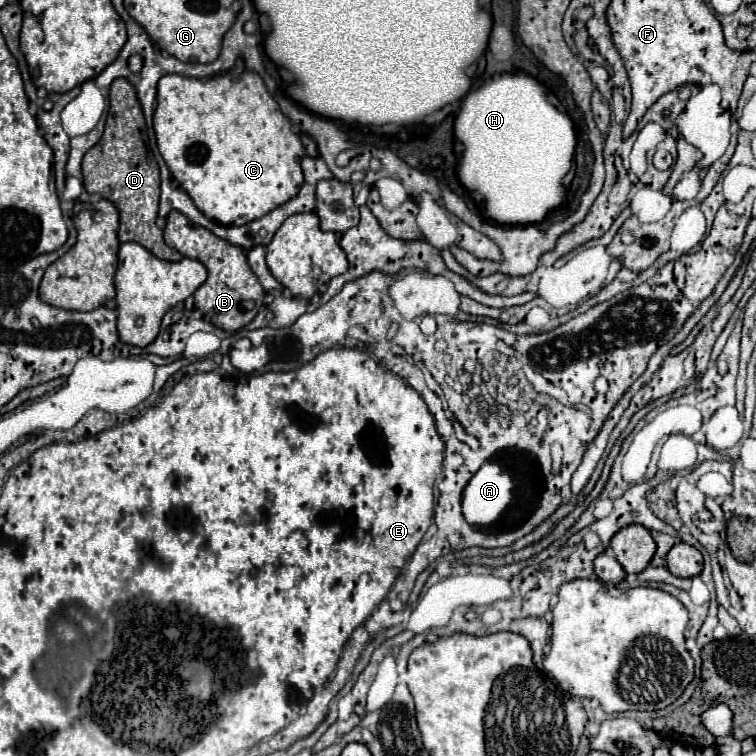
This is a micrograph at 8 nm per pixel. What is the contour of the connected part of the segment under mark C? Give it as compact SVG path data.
M244 71L238 79L230 73L208 79L164 75L158 81L154 133L158 151L172 177L208 219L222 225L246 225L264 217L272 209L290 201L304 183L300 169L304 147L300 137L292 131L292 123L284 117L278 103L268 93L262 77L254 71Z

